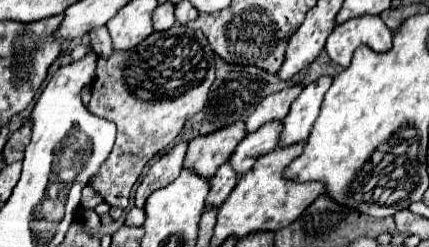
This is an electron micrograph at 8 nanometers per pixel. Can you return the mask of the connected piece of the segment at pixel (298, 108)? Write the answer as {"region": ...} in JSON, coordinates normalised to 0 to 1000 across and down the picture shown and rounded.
{"region":[[[748,312],[734,336],[706,352],[702,385],[678,417],[669,474],[655,490],[660,530],[650,555],[650,595],[674,595],[688,579],[711,579],[725,514],[744,466],[758,368],[772,352],[772,312]]]}

